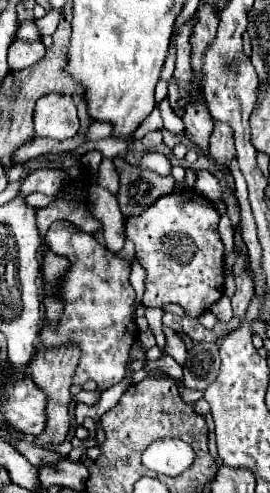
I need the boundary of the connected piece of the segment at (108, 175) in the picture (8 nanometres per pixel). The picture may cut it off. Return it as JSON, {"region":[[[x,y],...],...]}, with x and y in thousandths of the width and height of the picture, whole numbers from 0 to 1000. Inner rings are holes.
{"region":[[[385,320],[370,343],[363,343],[363,371],[400,383],[415,396],[430,396],[437,379],[444,379],[444,363],[437,363],[437,351],[422,339],[415,323]]]}

